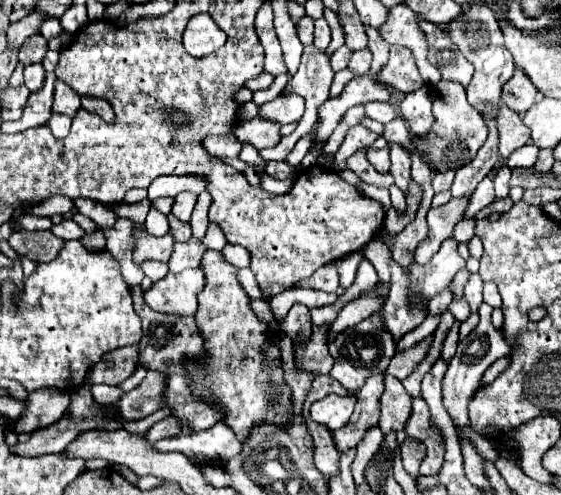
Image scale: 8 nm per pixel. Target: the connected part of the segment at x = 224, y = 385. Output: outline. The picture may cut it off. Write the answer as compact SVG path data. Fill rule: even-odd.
M207 250L201 262L207 284L199 294L199 308L195 314L201 334L207 338L207 364L209 374L197 372L197 364L189 364L193 370L191 384L197 386L197 394L205 398L219 398L227 406L225 422L233 428L241 442L247 442L251 430L263 422L271 422L277 428L287 428L291 422L291 388L281 376L281 348L279 340L285 336L279 324L265 324L251 310L251 300L237 280L237 268L225 260L221 252Z

